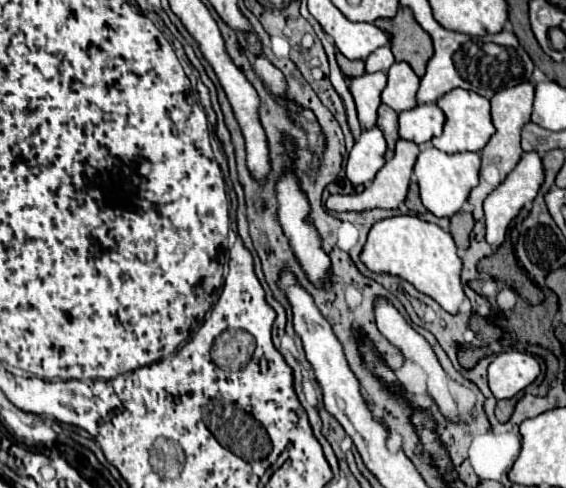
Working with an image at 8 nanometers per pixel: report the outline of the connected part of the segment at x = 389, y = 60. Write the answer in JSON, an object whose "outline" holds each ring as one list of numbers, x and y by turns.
{"outline":[[380,46,364,62,366,62,366,72,378,72,378,70,386,72,394,64,394,58,388,46]]}

